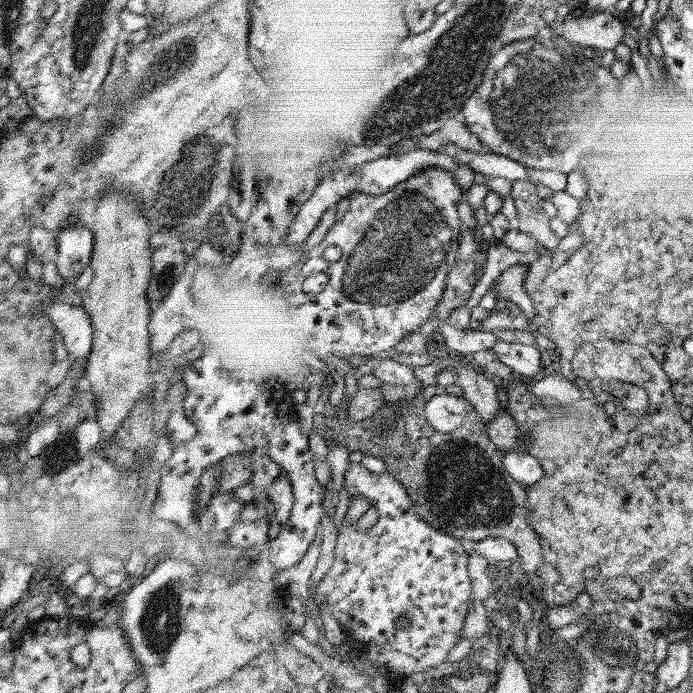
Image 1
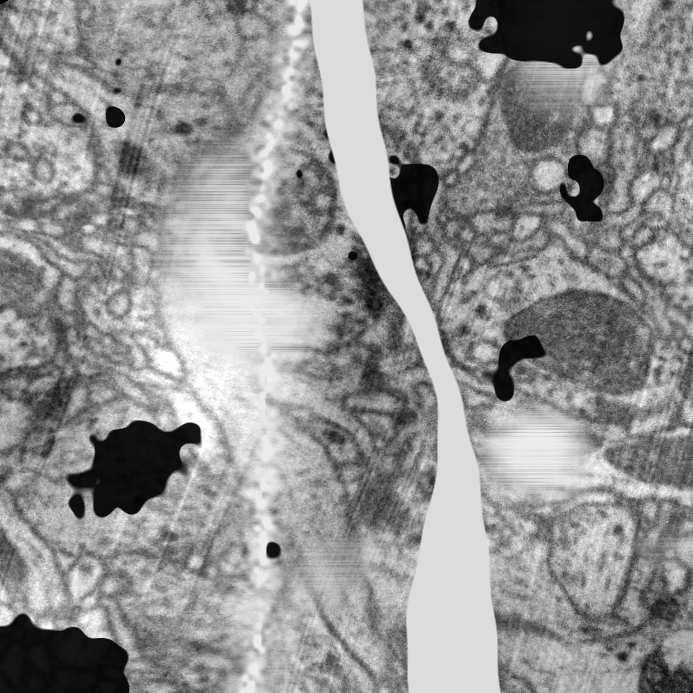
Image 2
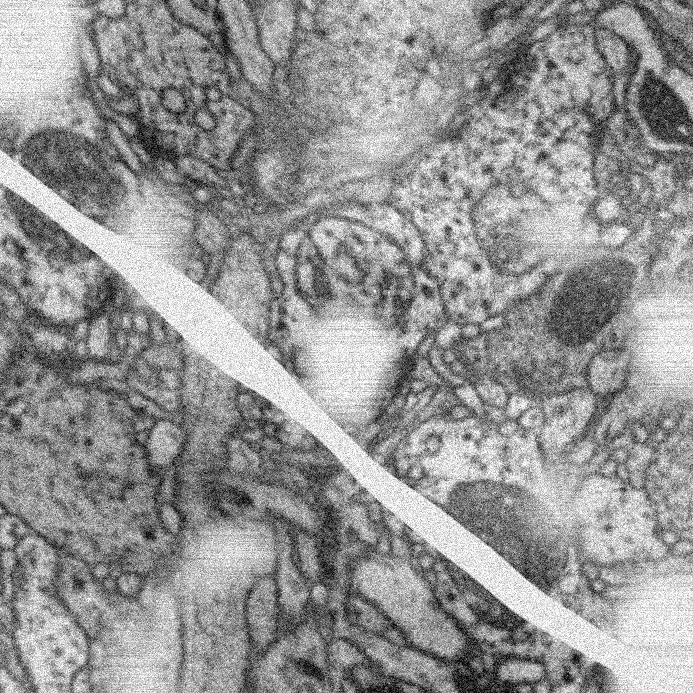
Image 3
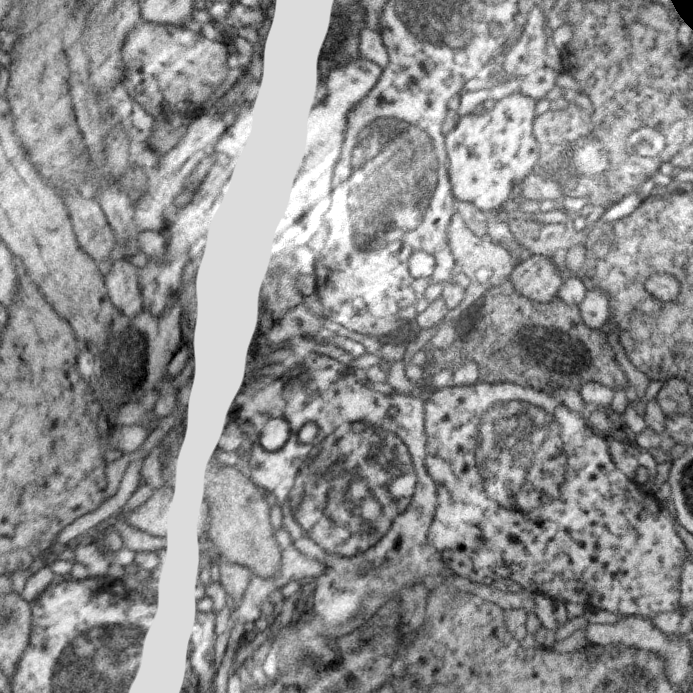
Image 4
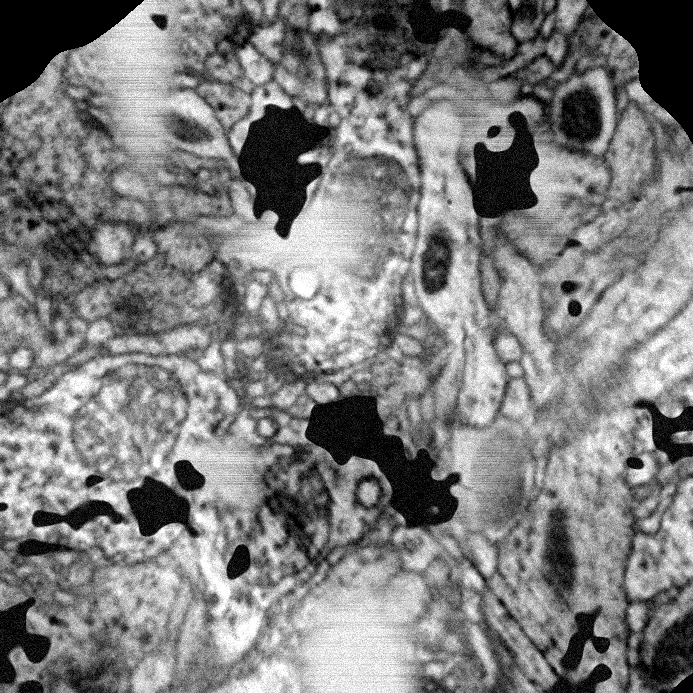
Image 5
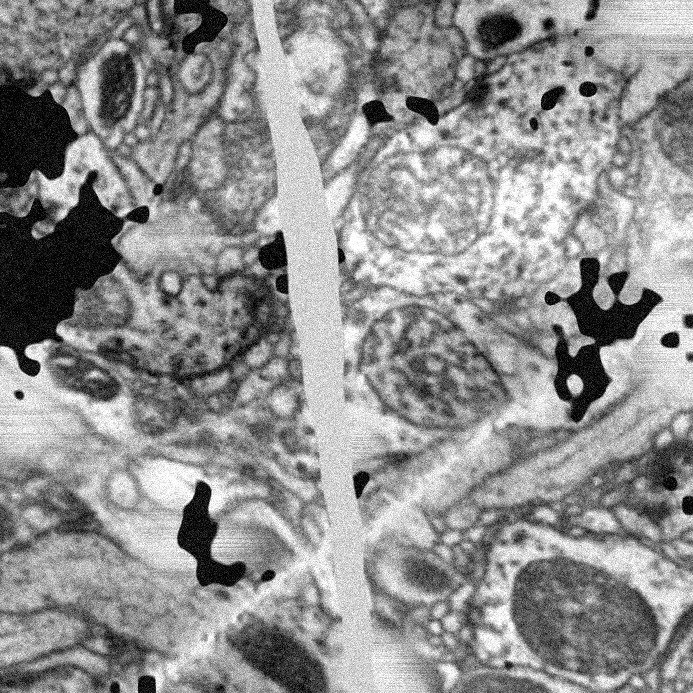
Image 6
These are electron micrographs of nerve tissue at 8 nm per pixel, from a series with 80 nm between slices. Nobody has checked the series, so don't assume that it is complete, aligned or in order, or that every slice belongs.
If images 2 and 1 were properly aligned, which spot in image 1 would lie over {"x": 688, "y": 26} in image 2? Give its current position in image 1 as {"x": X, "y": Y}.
{"x": 640, "y": 477}

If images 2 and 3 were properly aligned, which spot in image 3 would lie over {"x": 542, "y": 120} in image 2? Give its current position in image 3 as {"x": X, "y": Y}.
{"x": 577, "y": 316}

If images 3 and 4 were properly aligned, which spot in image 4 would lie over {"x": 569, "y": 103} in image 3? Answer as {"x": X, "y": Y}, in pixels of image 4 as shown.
{"x": 627, "y": 539}

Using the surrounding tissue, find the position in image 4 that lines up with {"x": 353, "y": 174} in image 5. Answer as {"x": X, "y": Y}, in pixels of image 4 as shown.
{"x": 419, "y": 148}

